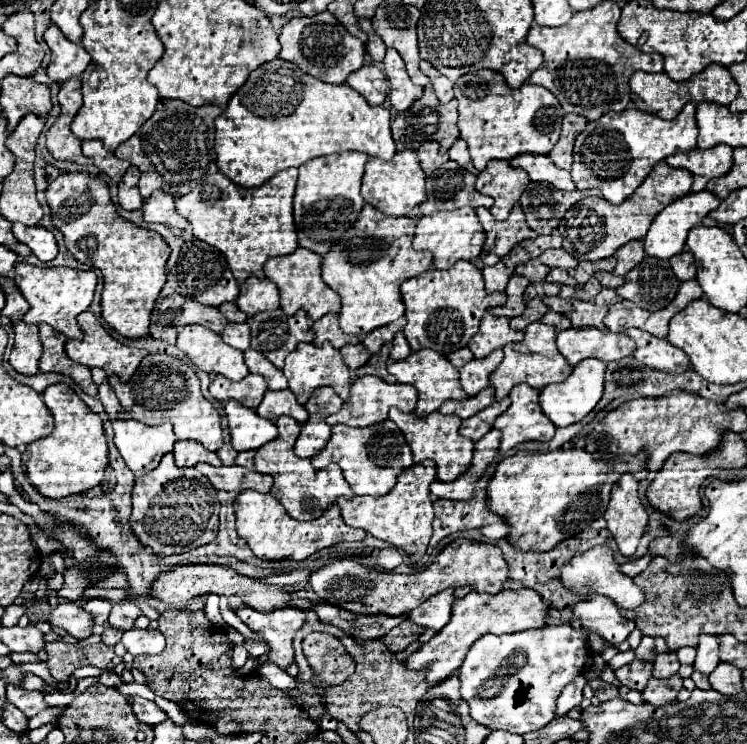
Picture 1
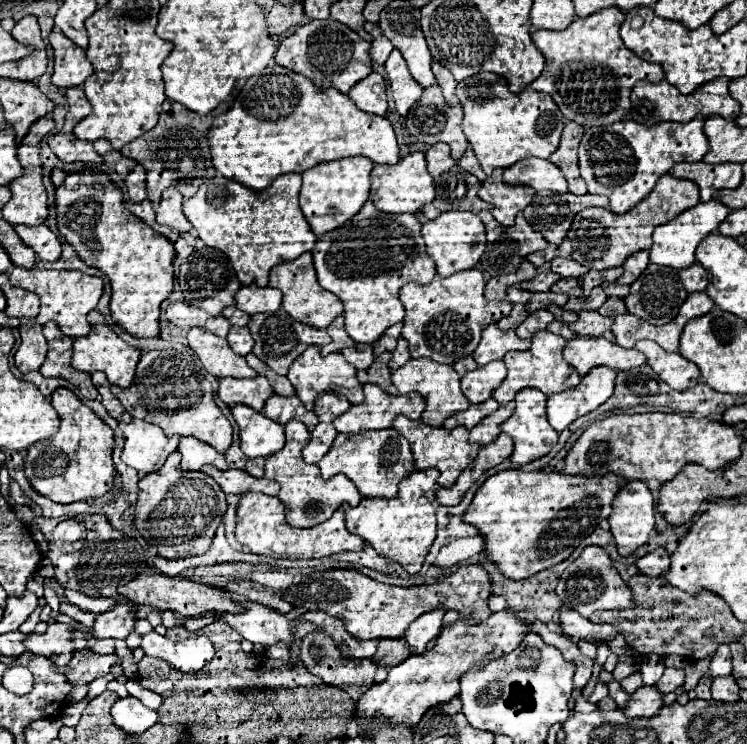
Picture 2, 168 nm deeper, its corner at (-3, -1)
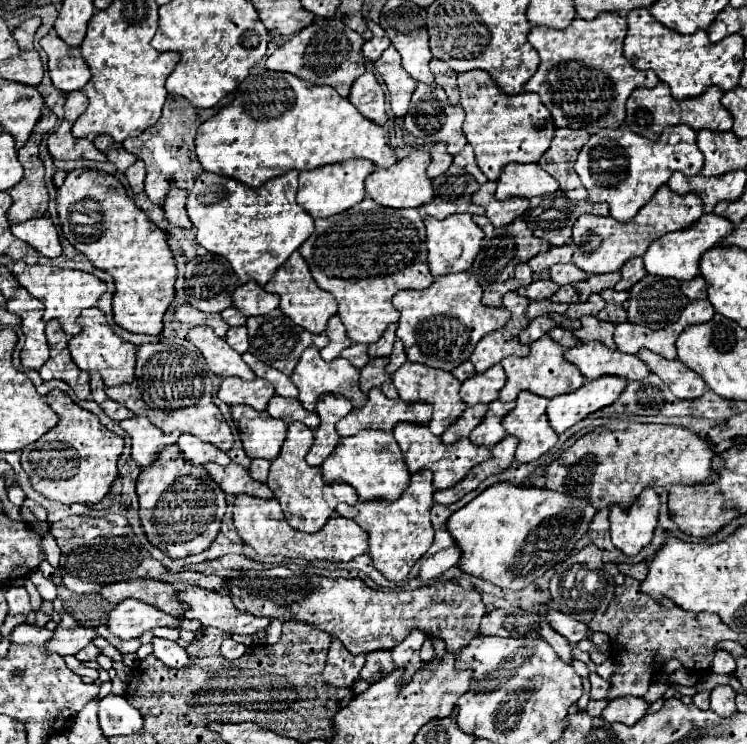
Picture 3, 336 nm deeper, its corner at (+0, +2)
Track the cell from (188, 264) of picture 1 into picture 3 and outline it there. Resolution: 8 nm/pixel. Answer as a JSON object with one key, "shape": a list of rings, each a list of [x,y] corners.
{"shape":[[[206,253],[202,257],[194,257],[186,261],[182,267],[178,267],[178,279],[176,279],[176,297],[174,305],[190,303],[192,307],[204,311],[204,313],[220,313],[226,307],[232,307],[232,291],[240,285],[236,273],[228,265],[228,261],[220,255]]]}

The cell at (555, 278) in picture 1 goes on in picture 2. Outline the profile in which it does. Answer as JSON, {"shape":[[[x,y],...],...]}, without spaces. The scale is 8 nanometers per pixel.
{"shape":[[[559,280],[555,284],[555,288],[551,288],[553,292],[563,292],[563,294],[569,294],[569,296],[575,296],[575,298],[581,298],[583,292],[581,292],[581,286],[579,286],[579,280]]]}

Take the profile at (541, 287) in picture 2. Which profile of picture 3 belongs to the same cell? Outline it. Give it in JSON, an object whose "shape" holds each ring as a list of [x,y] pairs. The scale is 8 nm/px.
{"shape":[[[540,279],[540,281],[532,281],[528,287],[522,287],[520,293],[526,295],[532,301],[540,301],[540,299],[548,299],[552,297],[552,293],[558,291],[558,285],[552,279]]]}

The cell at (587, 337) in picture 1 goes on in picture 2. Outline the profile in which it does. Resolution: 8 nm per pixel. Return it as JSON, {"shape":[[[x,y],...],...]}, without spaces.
{"shape":[[[577,336],[567,342],[563,356],[567,364],[571,364],[579,372],[579,376],[585,376],[591,368],[597,366],[607,366],[607,368],[615,368],[617,372],[623,372],[647,364],[647,358],[639,350],[619,348],[617,344],[605,338]]]}

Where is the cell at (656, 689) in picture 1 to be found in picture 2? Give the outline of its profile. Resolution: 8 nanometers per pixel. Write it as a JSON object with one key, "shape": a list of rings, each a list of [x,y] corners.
{"shape":[[[643,686],[639,692],[633,692],[627,700],[627,706],[623,708],[627,718],[635,716],[653,716],[663,708],[663,694],[655,686]]]}

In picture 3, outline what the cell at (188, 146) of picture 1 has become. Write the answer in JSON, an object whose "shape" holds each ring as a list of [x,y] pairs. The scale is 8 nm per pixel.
{"shape":[[[170,95],[158,123],[152,125],[152,129],[146,129],[144,133],[140,133],[138,137],[122,143],[128,153],[134,153],[138,159],[142,159],[146,163],[144,191],[152,203],[162,205],[168,189],[172,189],[172,187],[178,187],[184,191],[192,189],[196,177],[202,171],[202,165],[194,153],[194,135],[196,135],[196,129],[214,113],[216,113],[216,107],[196,109],[190,103],[186,103],[184,99]]]}

